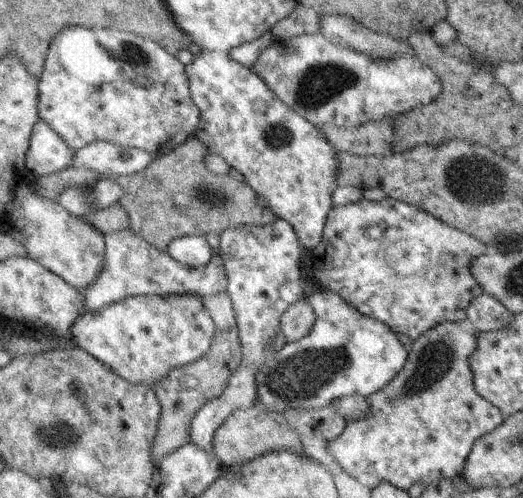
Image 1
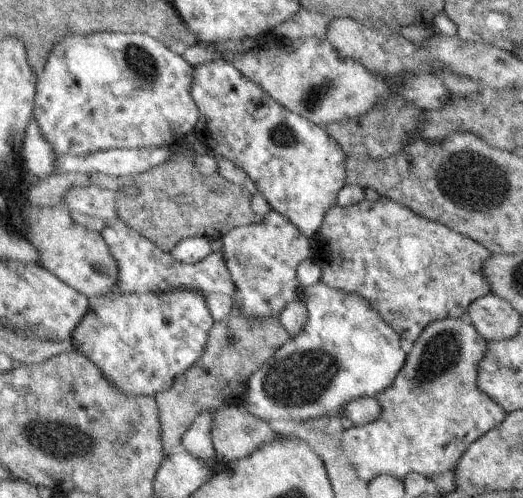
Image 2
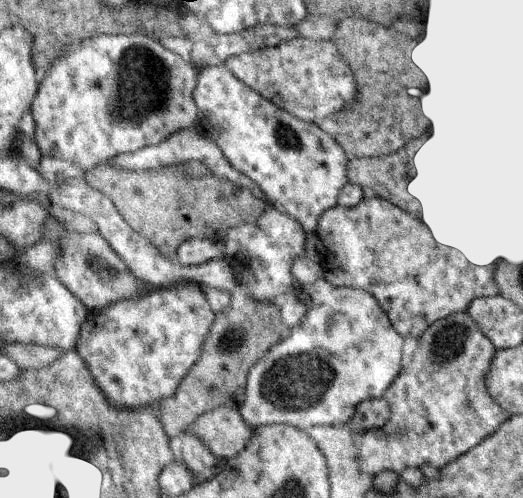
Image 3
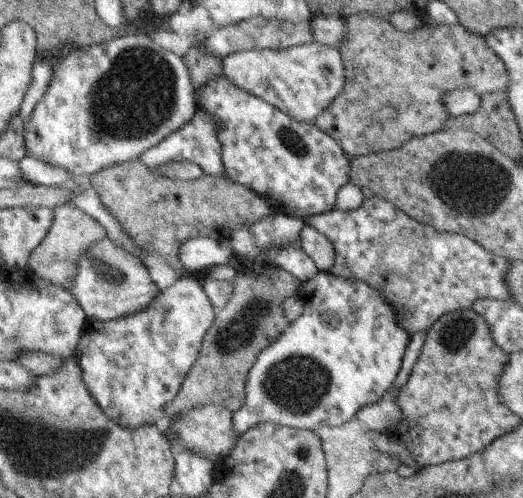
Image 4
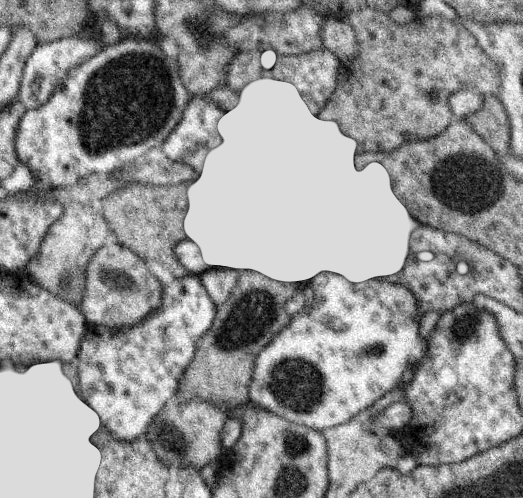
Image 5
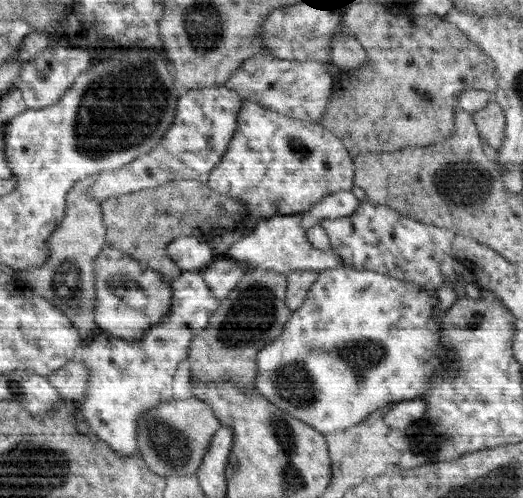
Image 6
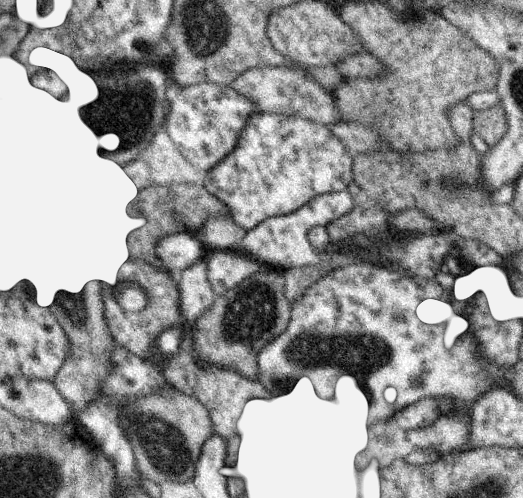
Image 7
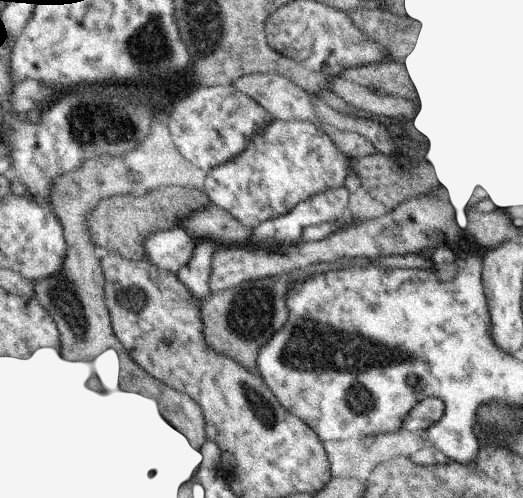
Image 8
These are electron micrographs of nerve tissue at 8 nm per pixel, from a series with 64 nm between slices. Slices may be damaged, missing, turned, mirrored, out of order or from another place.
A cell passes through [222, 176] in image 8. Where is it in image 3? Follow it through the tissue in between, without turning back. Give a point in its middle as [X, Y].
[299, 170]

